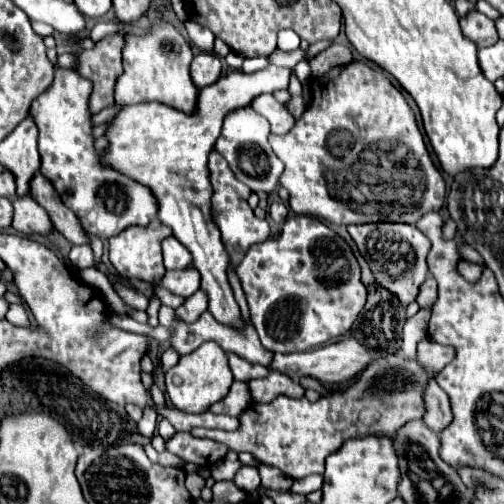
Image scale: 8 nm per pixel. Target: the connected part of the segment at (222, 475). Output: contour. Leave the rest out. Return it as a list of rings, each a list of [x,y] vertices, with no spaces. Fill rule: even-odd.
[[[223,459],[211,466],[211,476],[215,481],[221,480],[232,480],[235,476],[235,473],[243,466],[243,464],[237,461],[229,461]]]

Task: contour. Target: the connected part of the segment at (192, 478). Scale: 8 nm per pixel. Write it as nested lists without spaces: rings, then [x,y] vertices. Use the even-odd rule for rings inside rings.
[[[197,473],[189,474],[186,476],[185,486],[192,499],[196,500],[201,496],[201,490],[205,486],[205,480]]]

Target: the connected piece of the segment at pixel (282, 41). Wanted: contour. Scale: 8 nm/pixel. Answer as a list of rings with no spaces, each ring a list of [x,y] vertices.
[[[287,29],[287,31],[281,31],[279,37],[277,37],[277,47],[283,49],[283,51],[295,51],[299,47],[299,37],[295,31]]]

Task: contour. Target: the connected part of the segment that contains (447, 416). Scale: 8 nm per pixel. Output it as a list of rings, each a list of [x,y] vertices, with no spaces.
[[[435,379],[429,381],[429,385],[427,385],[425,405],[427,405],[425,425],[429,425],[429,429],[433,429],[435,433],[441,433],[453,421],[453,413],[449,407],[447,393],[437,385]]]

